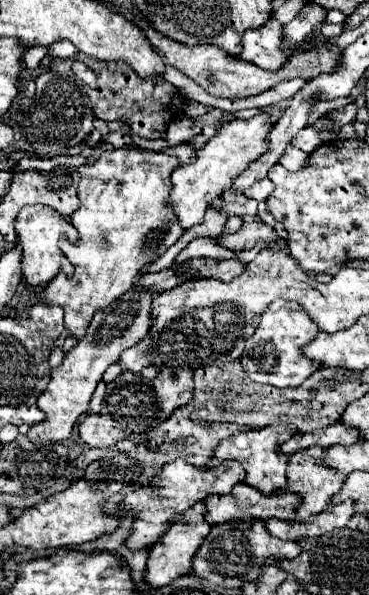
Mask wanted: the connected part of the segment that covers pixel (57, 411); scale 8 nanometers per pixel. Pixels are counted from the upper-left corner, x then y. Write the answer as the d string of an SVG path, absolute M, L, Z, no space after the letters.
M129 289L127 293L123 293L119 297L119 301L113 301L113 305L99 309L93 315L93 321L89 325L89 329L85 331L83 339L79 339L79 343L65 353L63 361L59 367L55 367L51 371L51 381L47 385L47 389L41 393L41 397L37 399L37 405L41 411L45 411L47 419L33 425L29 429L29 439L33 439L33 443L55 443L65 441L77 419L87 413L87 405L89 399L97 387L97 383L103 379L103 373L109 365L119 361L119 355L137 345L141 339L147 337L153 319L151 319L151 303L153 297L159 295L157 291L151 289Z

